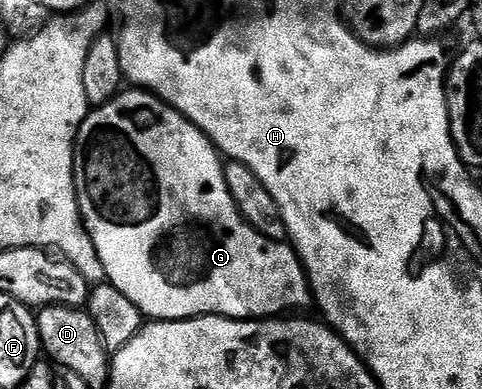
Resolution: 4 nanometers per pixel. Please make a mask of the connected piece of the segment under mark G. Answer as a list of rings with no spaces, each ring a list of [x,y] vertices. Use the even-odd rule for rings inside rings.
[[[146,90],[120,91],[108,104],[99,108],[91,108],[81,122],[79,133],[75,139],[75,193],[79,203],[79,213],[83,215],[83,224],[91,235],[93,246],[97,246],[97,254],[101,258],[101,266],[105,270],[107,280],[143,311],[144,317],[157,320],[194,320],[196,316],[228,316],[230,320],[266,320],[279,318],[290,308],[303,308],[312,303],[311,286],[307,273],[303,271],[303,261],[296,254],[290,243],[278,244],[253,230],[245,222],[243,215],[237,210],[233,198],[229,194],[229,186],[225,186],[223,173],[224,161],[218,148],[202,130],[188,122],[176,108],[171,108],[158,96]]]

